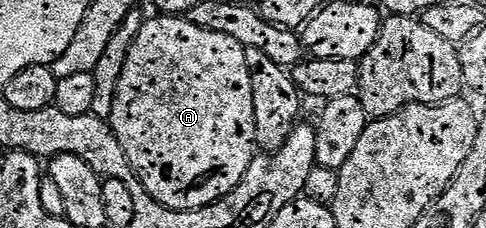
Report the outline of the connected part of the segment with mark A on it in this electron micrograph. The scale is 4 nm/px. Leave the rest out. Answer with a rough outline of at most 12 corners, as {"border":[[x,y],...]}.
{"border":[[149,17],[110,119],[171,210],[257,153],[246,48]]}

